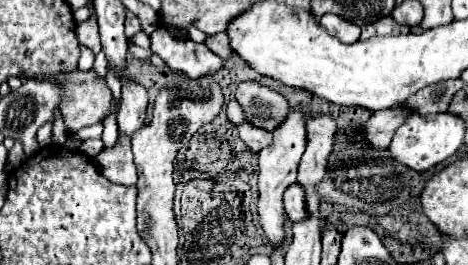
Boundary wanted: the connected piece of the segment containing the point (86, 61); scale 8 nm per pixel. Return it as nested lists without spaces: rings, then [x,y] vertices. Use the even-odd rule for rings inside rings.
[[[79,44],[80,58],[78,61],[78,69],[80,71],[88,71],[93,67],[95,55],[87,47]]]

